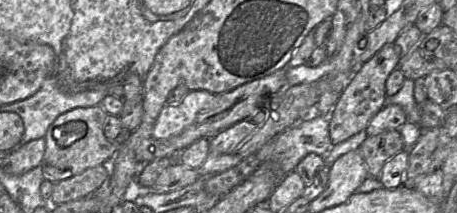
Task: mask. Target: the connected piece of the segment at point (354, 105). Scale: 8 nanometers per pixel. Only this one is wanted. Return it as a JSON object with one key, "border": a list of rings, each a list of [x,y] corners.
{"border":[[[389,43],[363,63],[342,91],[334,109],[329,115],[329,135],[332,146],[365,130],[372,117],[385,106],[386,80],[389,74],[398,68],[399,59],[400,56],[396,51],[394,43]]]}

